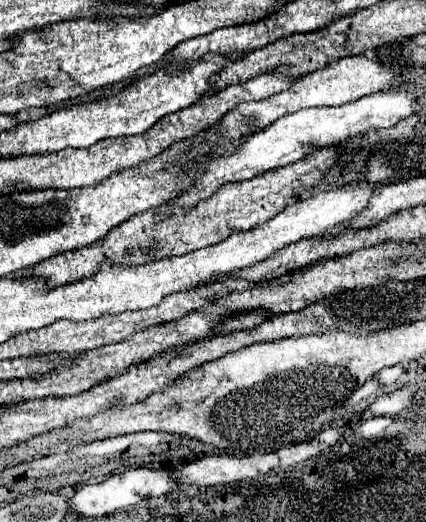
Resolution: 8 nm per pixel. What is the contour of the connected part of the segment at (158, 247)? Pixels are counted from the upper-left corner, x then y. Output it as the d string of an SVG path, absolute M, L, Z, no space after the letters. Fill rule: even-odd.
M327 148L311 154L309 158L303 158L291 166L283 166L279 170L271 170L269 174L261 174L251 180L235 182L221 186L211 198L199 202L193 210L173 210L169 218L161 220L159 214L165 214L165 206L159 206L157 210L147 210L143 214L137 214L135 218L129 218L123 222L123 226L117 226L107 234L103 242L95 242L95 246L87 246L83 250L75 250L71 254L59 254L55 258L47 258L31 268L27 268L23 278L43 278L49 288L57 288L69 282L77 282L83 278L89 278L89 274L95 274L99 266L107 260L115 266L127 266L127 264L143 264L157 258L167 258L175 254L187 254L197 248L205 248L211 244L221 242L221 238L227 238L235 230L249 230L255 228L275 214L279 214L289 198L297 198L303 190L313 188L325 170L333 164L337 148Z

